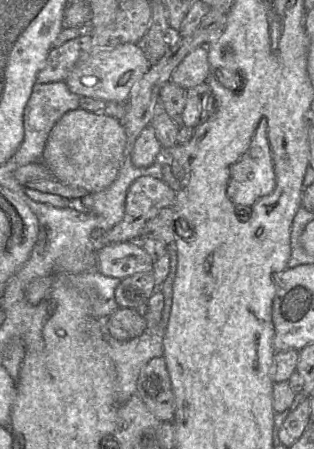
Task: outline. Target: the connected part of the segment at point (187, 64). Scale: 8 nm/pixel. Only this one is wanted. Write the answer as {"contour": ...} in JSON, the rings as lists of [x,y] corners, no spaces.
{"contour":[[[199,46],[180,61],[171,74],[171,81],[187,90],[206,82],[208,74],[208,50],[206,46]]]}

